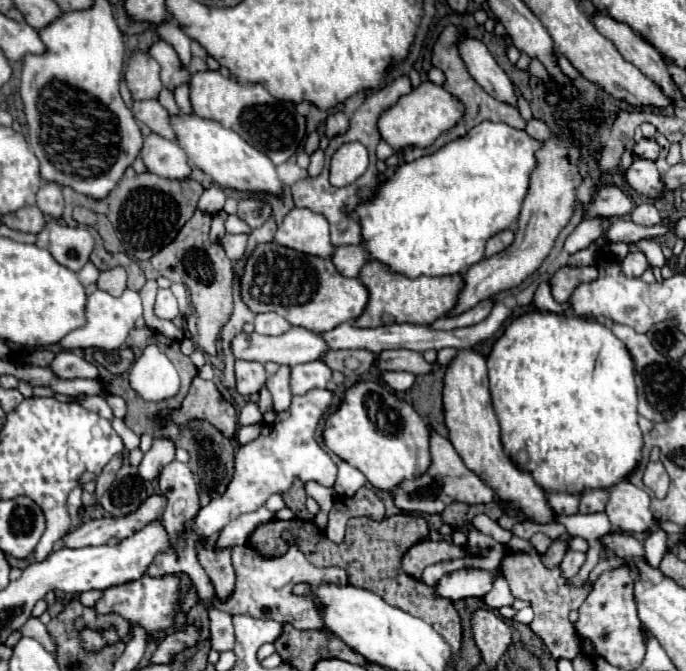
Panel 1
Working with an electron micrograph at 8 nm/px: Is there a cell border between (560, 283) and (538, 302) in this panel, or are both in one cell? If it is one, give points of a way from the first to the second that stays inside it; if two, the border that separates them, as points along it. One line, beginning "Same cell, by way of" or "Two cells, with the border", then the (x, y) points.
Two cells, with the border (549, 280), (551, 283), (551, 292), (553, 298), (558, 303), (561, 304), (570, 303)

